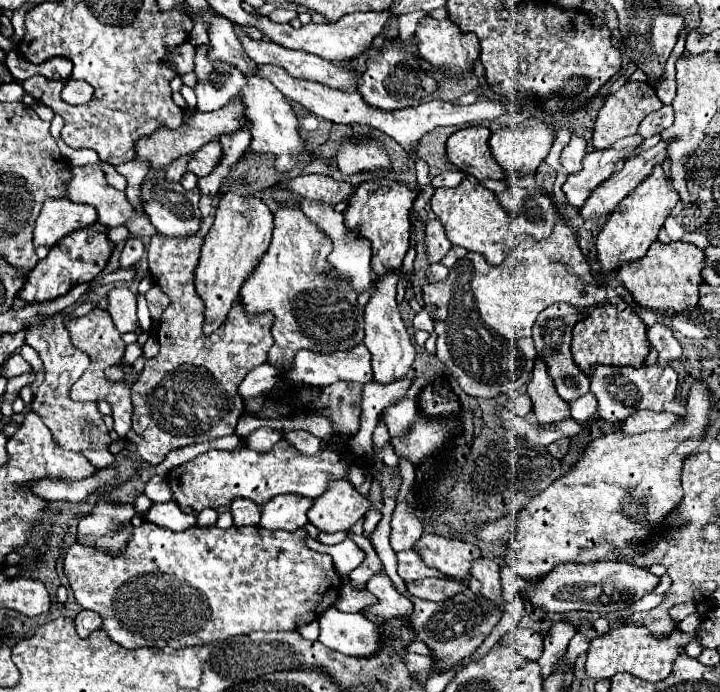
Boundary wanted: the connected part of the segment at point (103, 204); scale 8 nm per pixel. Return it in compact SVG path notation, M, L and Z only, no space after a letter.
M88 164L88 166L70 166L68 168L72 178L68 180L68 200L72 202L82 202L82 204L90 204L96 208L98 212L98 222L114 228L114 226L128 226L130 234L134 236L152 236L156 234L154 226L150 224L150 220L142 214L134 214L134 208L130 206L130 202L126 200L126 194L124 192L118 192L116 188L112 188L106 178L104 178L104 172L100 170L100 166L94 166L94 164Z

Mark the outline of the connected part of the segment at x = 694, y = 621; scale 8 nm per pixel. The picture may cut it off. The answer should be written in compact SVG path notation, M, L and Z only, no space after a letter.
M690 614L690 616L686 616L680 624L678 624L678 628L680 630L684 630L684 632L688 632L688 634L696 634L696 626L702 622L702 616L700 614Z

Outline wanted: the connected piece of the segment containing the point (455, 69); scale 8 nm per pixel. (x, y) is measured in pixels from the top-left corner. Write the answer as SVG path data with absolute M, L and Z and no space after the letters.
M424 16L418 22L416 38L418 38L420 56L428 60L434 68L444 68L446 76L462 76L466 72L472 72L474 62L480 56L480 42L476 34L462 32L452 20L434 20L430 16Z

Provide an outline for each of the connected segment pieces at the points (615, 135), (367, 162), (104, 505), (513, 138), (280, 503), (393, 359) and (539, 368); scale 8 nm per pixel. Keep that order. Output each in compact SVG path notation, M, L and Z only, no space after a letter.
M626 82L620 90L616 90L614 94L608 96L608 100L604 102L604 106L598 112L598 118L594 122L594 136L592 136L592 146L594 148L608 148L612 146L616 140L626 138L636 134L638 124L642 122L644 116L648 116L650 112L662 108L664 104L658 100L654 88L648 82Z
M372 140L344 142L336 152L336 158L338 158L338 168L342 170L344 176L350 176L362 170L390 168L390 160L386 152Z
M98 500L94 512L78 522L78 542L104 554L120 556L124 554L128 538L134 532L134 515L134 504L112 504L108 500Z
M528 118L516 126L502 126L498 132L490 138L490 150L496 162L510 172L510 178L522 178L526 174L534 174L538 164L546 158L550 146L554 140L554 132L548 124L544 124L538 118Z
M296 494L276 496L262 508L260 526L266 530L282 528L282 530L294 532L308 522L306 512L310 506L312 506L312 500L304 496L296 496Z
M388 272L384 278L378 278L370 300L366 304L364 310L364 322L366 322L366 336L364 336L364 346L370 350L372 354L372 370L374 370L374 380L380 384L388 384L394 382L398 378L408 376L410 366L414 362L416 350L412 344L410 334L404 328L404 322L400 318L398 312L398 304L396 304L396 286L400 280L400 272Z
M536 358L534 370L532 370L528 394L532 396L538 424L554 424L570 416L570 406L556 394L556 388L552 386L552 378L548 376L546 366L540 358Z

